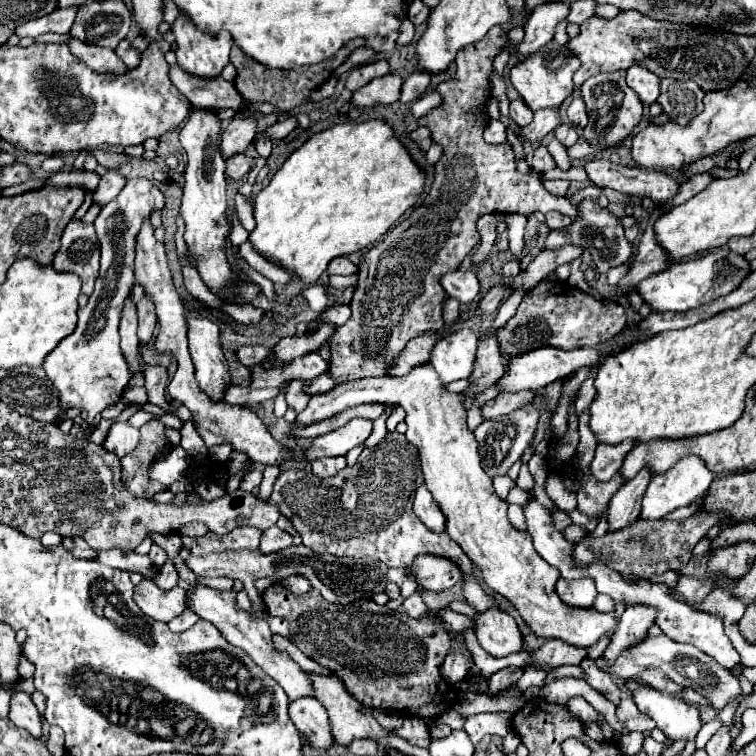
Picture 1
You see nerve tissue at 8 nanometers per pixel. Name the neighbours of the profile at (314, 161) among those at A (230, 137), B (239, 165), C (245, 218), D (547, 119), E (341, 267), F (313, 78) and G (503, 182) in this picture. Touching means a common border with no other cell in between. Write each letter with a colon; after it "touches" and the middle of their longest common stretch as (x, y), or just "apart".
A: apart
B: apart
C: touches (254, 219)
D: apart
E: touches (335, 258)
F: apart
G: touches (383, 235)

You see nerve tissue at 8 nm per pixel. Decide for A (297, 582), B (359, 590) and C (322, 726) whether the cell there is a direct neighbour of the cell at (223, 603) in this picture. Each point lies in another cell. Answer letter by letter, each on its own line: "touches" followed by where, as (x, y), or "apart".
A: apart
B: touches (264, 619)
C: touches (302, 697)

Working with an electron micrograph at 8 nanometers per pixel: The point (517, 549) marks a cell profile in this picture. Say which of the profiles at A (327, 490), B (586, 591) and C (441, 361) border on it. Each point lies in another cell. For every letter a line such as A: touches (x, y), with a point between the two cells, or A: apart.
A: touches (418, 455)
B: touches (566, 603)
C: touches (436, 373)

